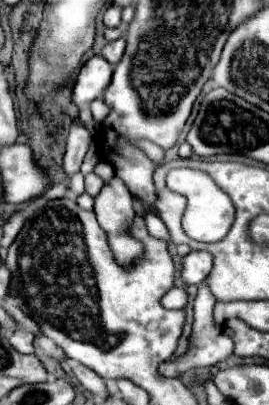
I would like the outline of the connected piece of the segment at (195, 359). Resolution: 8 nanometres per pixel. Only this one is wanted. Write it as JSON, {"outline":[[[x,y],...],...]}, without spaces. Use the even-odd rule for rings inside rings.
{"outline":[[[206,281],[198,287],[196,301],[194,301],[194,349],[190,349],[184,357],[178,357],[176,361],[166,361],[161,363],[158,367],[158,372],[164,377],[180,377],[182,373],[190,371],[192,367],[212,367],[224,359],[228,359],[232,353],[234,353],[234,343],[230,337],[226,337],[222,333],[220,327],[214,325],[214,319],[212,319],[212,309],[216,305],[216,297],[210,293]]]}

